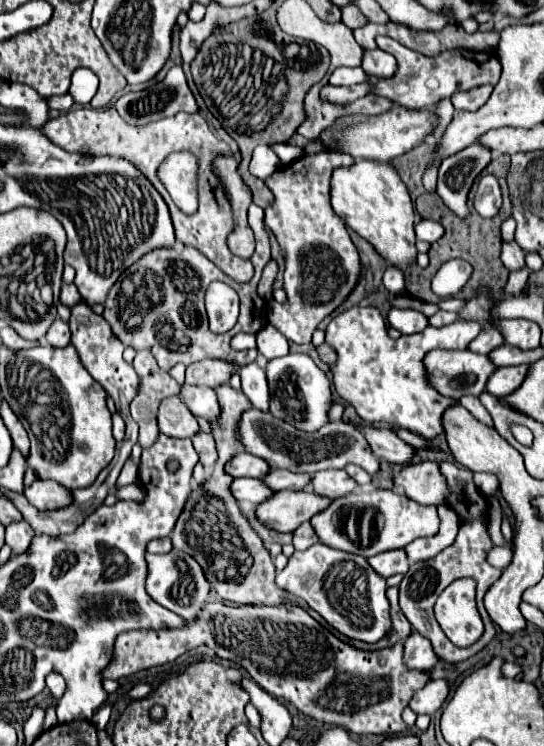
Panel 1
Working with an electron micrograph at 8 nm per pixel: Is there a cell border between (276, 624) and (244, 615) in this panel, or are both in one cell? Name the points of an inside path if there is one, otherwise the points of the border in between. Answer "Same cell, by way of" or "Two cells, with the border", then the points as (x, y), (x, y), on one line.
Same cell, by way of (272, 615)

